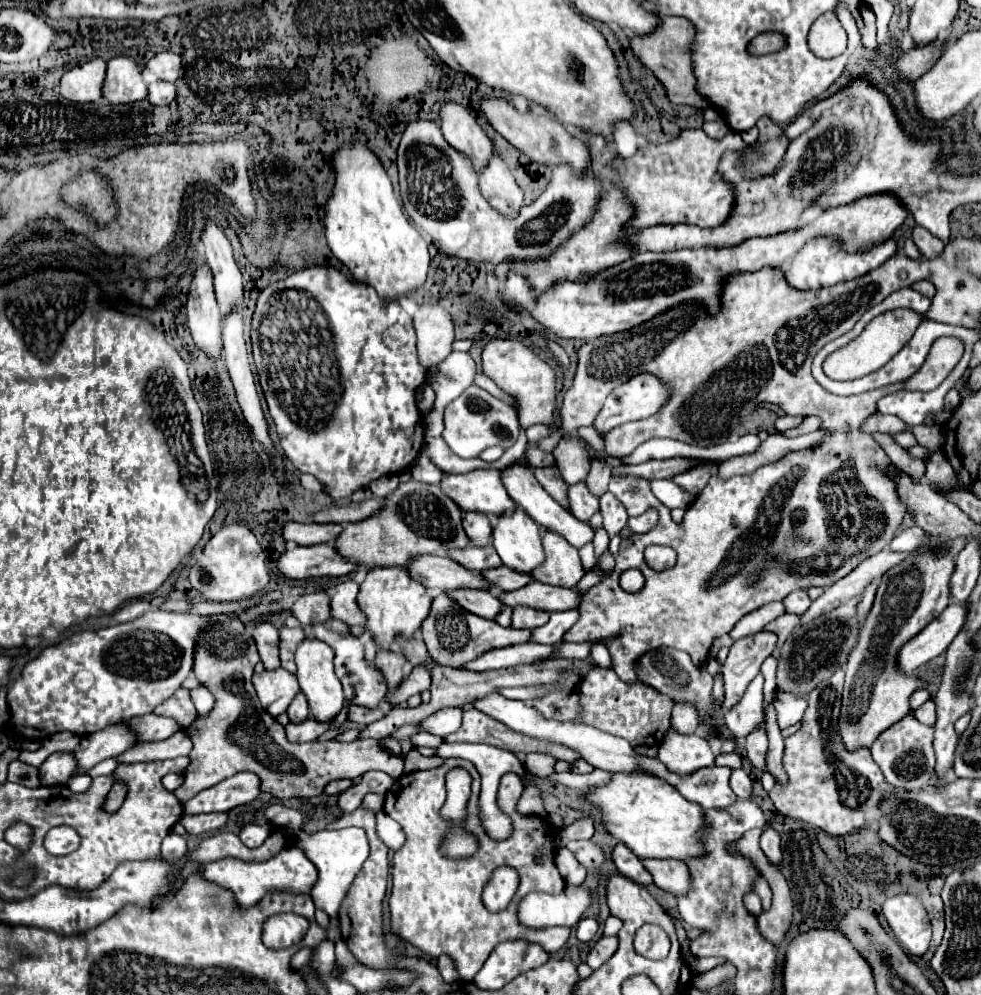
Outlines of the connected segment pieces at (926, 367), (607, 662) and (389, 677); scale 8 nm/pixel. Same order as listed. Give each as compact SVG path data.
M956 337L936 339L920 371L906 381L906 389L932 391L946 379L946 375L950 375L952 367L958 365L962 353L964 353L964 343L960 339Z
M592 645L592 661L604 669L612 667L612 657L604 645Z
M378 651L376 665L382 669L388 687L396 687L412 671L412 663L406 657L392 651Z

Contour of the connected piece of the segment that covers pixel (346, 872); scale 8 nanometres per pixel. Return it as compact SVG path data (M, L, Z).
M346 827L346 829L336 829L336 831L316 831L312 835L304 831L292 831L292 829L286 829L286 831L294 833L296 847L300 847L320 871L320 881L316 881L312 889L312 901L316 909L326 911L332 919L338 917L338 907L346 895L346 889L352 885L356 873L360 871L370 851L366 831L360 827Z

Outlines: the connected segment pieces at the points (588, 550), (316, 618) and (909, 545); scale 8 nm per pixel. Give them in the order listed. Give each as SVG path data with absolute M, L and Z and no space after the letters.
M586 543L586 547L578 549L580 551L580 559L582 559L582 565L584 565L584 571L592 571L596 567L596 555L594 555L594 545L592 543Z
M322 589L302 595L294 603L292 613L298 617L302 627L308 627L312 623L324 623L330 617L330 597Z
M912 525L912 527L900 531L900 533L890 541L888 549L892 549L892 551L914 551L916 547L920 547L920 543L926 541L924 535L926 535L924 529Z

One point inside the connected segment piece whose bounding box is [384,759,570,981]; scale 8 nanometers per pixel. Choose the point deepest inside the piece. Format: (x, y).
(435, 903)

